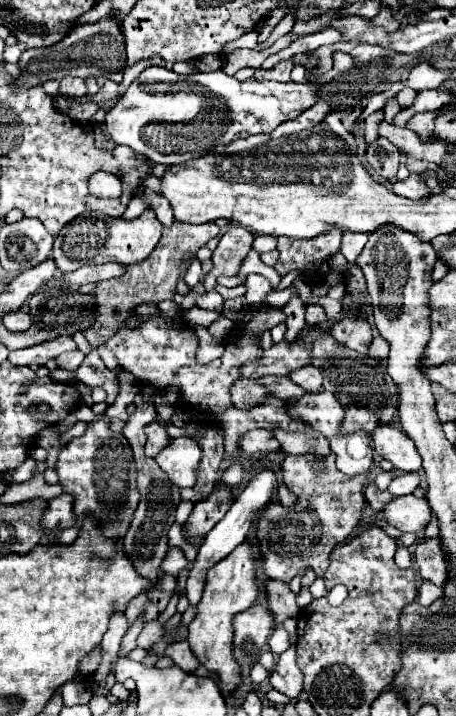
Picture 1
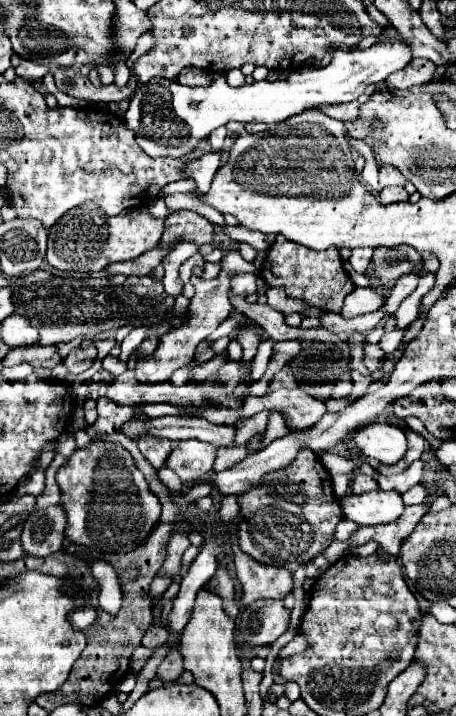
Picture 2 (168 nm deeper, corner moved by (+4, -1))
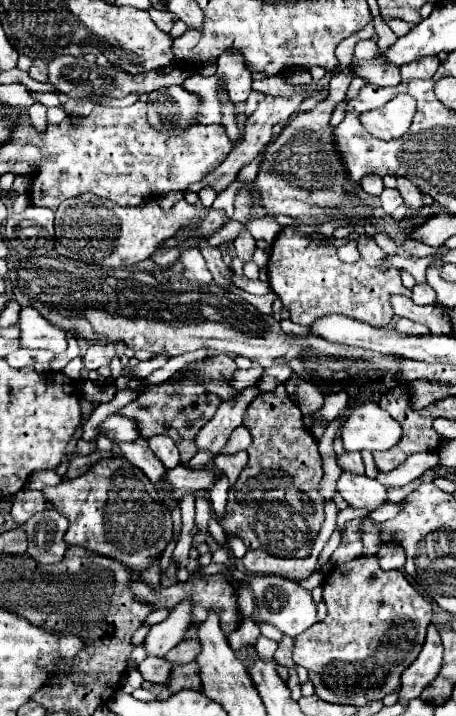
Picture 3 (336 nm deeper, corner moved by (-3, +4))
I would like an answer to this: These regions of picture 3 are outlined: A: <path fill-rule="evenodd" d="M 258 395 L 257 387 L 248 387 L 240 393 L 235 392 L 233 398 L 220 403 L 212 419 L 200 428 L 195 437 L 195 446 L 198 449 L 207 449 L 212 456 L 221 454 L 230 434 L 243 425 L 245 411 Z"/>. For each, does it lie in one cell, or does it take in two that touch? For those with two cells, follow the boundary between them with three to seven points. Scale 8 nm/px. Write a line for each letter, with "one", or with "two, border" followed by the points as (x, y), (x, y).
A: one

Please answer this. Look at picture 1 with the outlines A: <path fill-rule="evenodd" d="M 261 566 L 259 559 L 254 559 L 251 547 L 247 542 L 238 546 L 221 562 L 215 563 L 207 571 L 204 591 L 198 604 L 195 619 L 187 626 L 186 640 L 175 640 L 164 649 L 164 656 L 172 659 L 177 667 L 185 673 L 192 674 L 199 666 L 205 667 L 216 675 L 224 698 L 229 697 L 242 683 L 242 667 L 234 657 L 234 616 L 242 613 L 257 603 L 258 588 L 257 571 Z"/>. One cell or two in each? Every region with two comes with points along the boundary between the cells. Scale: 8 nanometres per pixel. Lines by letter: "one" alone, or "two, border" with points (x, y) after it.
A: two, border (186, 639), (190, 650), (200, 665)

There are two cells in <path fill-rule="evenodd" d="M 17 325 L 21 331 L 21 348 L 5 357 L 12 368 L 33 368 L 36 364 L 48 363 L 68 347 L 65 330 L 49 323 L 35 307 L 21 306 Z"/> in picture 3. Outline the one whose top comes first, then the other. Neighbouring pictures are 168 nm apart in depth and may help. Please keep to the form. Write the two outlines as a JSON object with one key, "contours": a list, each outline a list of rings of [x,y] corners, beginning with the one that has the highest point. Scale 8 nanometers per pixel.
{"contours":[[[[21,306],[21,312],[17,325],[20,328],[20,346],[28,349],[45,349],[62,355],[68,347],[67,334],[65,330],[49,323],[40,312],[32,306]]],[[[19,348],[14,350],[14,352],[10,352],[8,356],[5,357],[5,361],[8,362],[8,365],[12,368],[33,368],[36,364],[50,362],[56,356],[54,352],[45,349]]]]}

